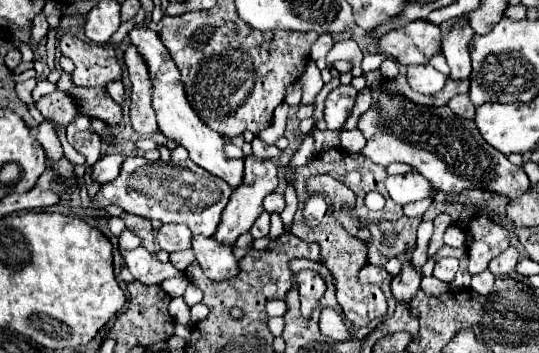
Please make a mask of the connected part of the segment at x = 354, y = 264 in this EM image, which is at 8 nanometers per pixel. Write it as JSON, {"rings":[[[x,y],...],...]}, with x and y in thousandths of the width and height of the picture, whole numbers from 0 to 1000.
{"rings":[[[557,564],[557,592],[553,603],[545,609],[545,632],[538,643],[542,666],[557,671],[560,683],[571,683],[571,688],[590,688],[594,694],[594,734],[597,745],[616,768],[620,790],[623,790],[623,841],[627,841],[627,858],[635,864],[638,875],[638,892],[642,904],[649,909],[653,926],[668,932],[668,926],[679,926],[686,921],[694,904],[709,898],[720,875],[716,864],[716,841],[709,830],[709,819],[698,807],[668,807],[660,796],[660,779],[664,768],[679,751],[679,694],[672,683],[664,683],[660,671],[653,671],[620,615],[616,603],[609,598],[601,626],[590,637],[590,643],[571,643],[560,620],[560,581],[564,581],[564,564]]]}

